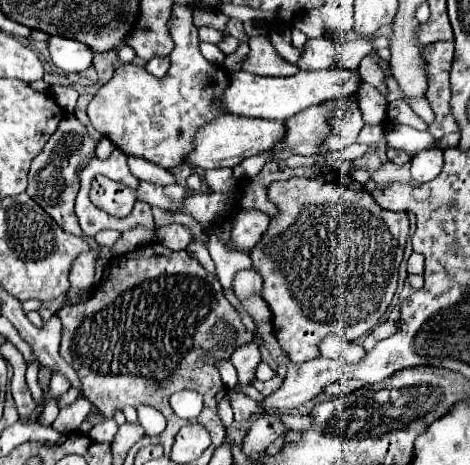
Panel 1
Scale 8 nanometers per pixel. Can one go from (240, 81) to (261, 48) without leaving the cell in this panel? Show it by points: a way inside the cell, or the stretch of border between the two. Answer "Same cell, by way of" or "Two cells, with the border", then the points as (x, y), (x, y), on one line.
Two cells, with the border (243, 69), (244, 71), (250, 72), (251, 74), (266, 77), (293, 76), (293, 74), (298, 74), (300, 71)

